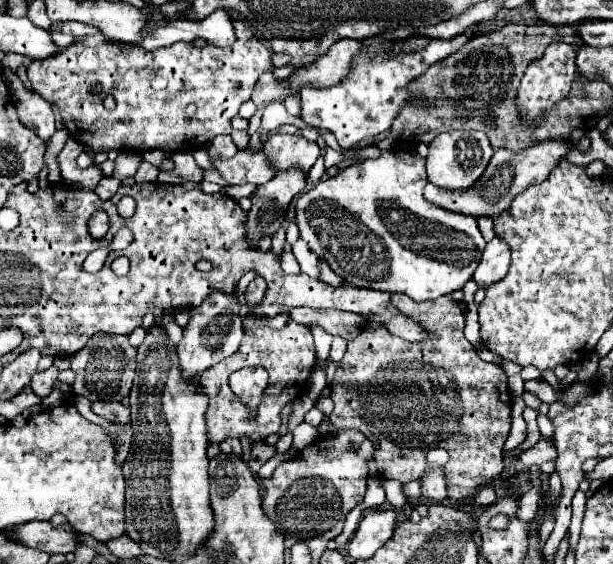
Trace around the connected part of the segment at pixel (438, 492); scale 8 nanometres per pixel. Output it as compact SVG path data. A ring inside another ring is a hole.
M431 468L425 472L423 480L423 498L433 500L433 502L443 502L447 500L447 488L445 488L445 476L441 468Z

